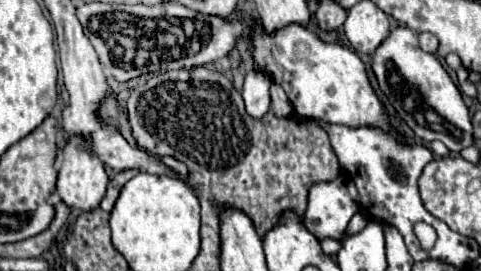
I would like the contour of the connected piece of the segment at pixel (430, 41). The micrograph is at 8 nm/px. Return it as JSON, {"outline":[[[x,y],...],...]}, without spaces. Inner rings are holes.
{"outline":[[[421,32],[419,34],[419,44],[421,44],[423,50],[435,54],[437,52],[437,46],[439,46],[439,40],[433,34],[429,34],[429,32]]]}

